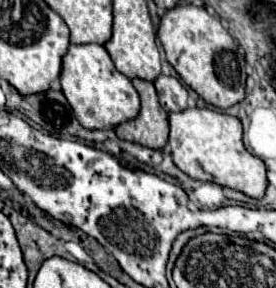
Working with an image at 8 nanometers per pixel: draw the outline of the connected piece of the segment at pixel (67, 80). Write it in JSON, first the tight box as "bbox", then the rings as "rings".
{"bbox":[62,45,140,129],"rings":[[[70,45],[62,65],[62,93],[66,95],[76,119],[86,129],[114,129],[134,119],[140,111],[140,97],[128,77],[116,71],[108,51],[102,45]]]}

